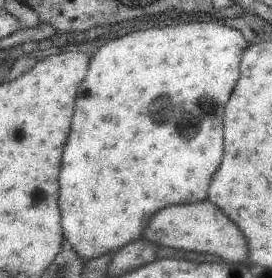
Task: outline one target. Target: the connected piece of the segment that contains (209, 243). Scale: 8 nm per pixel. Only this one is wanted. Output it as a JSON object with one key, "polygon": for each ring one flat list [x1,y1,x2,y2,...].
{"polygon":[[209,200,194,204,175,204,158,211,142,237,156,245,168,245,198,253,214,253,224,257,226,261,244,261,248,257,248,247,242,231,226,217,222,209,214,207]]}

